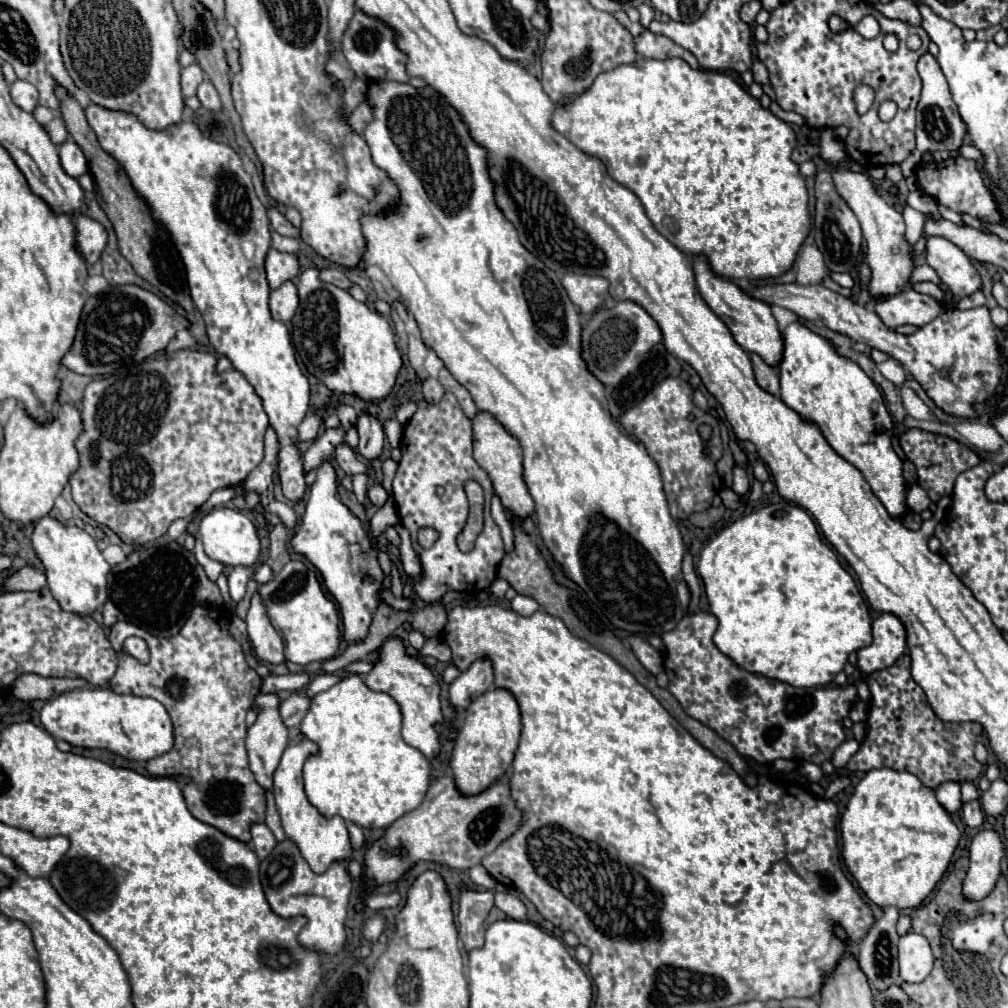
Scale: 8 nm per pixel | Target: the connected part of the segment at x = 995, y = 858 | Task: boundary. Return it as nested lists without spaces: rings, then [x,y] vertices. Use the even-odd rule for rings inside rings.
[[[980,831],[970,843],[970,867],[962,885],[968,901],[980,901],[992,893],[1000,879],[1004,845],[996,831]]]

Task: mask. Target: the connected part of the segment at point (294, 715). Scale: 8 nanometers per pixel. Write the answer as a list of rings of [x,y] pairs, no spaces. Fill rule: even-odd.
[[[302,691],[298,693],[292,693],[290,697],[286,697],[282,703],[280,703],[280,717],[284,721],[284,725],[290,729],[290,727],[298,727],[302,717],[306,715],[308,711],[308,705],[310,701],[304,697]]]

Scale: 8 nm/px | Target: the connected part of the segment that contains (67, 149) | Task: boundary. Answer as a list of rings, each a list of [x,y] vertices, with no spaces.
[[[64,141],[64,145],[58,147],[60,149],[60,163],[64,167],[64,171],[70,175],[70,177],[80,177],[84,173],[88,173],[88,163],[86,163],[86,157],[82,153],[82,149],[72,141]]]

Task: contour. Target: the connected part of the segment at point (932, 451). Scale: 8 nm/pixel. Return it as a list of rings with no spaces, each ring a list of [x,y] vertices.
[[[906,429],[904,433],[900,433],[900,445],[902,445],[906,457],[918,469],[918,485],[928,493],[928,497],[934,503],[944,495],[952,495],[954,481],[962,471],[980,465],[980,457],[974,449],[970,449],[970,447],[966,447],[946,435],[928,433],[922,429]]]

